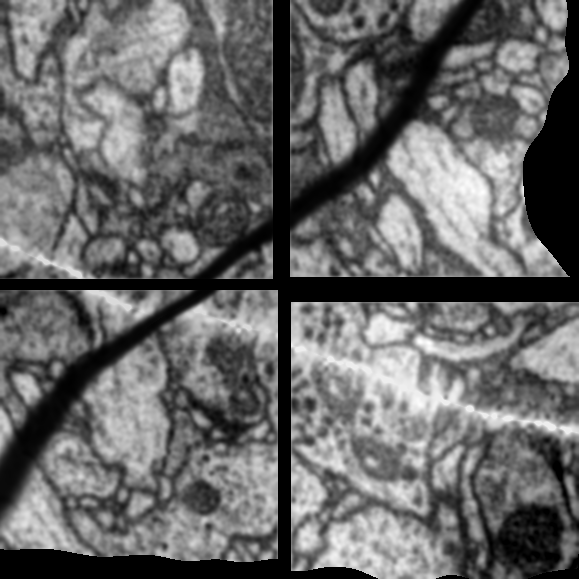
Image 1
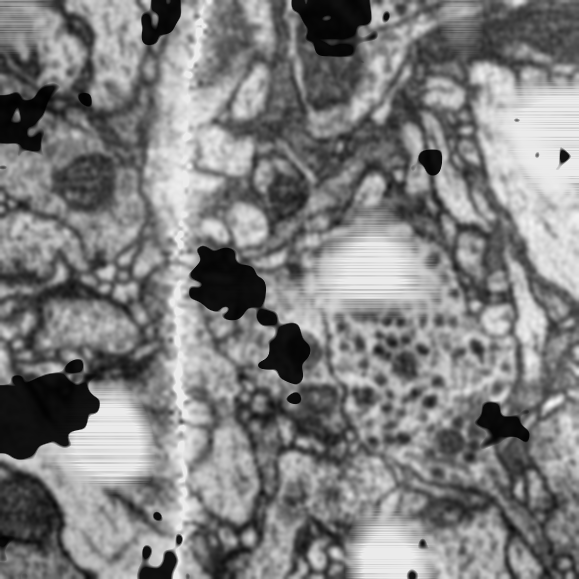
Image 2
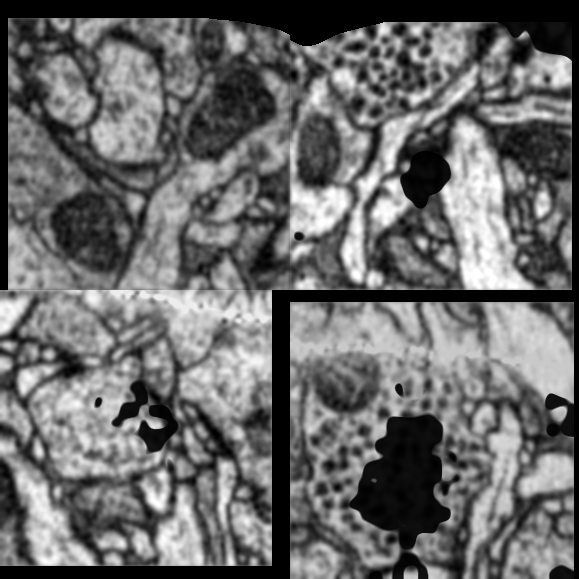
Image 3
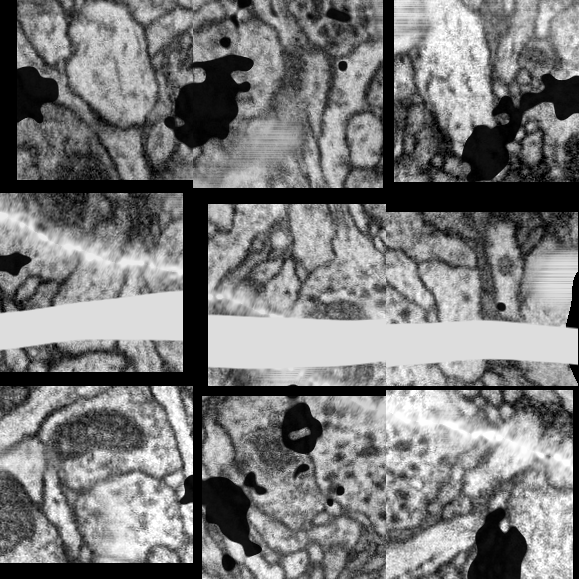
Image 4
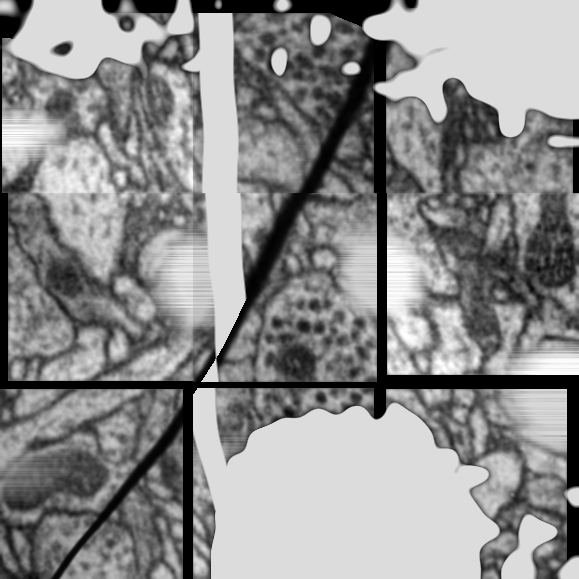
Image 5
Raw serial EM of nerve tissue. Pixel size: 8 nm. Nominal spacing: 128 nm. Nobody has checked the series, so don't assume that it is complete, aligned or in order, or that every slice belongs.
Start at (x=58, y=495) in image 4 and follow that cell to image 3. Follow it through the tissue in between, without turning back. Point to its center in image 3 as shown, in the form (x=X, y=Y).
(x=38, y=453)

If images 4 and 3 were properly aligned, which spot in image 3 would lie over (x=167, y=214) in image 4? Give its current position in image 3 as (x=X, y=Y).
(x=194, y=287)

